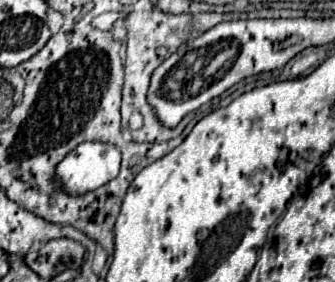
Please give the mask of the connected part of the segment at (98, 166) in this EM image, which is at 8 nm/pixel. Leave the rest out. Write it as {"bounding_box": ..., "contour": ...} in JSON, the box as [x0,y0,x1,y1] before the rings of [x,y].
{"bounding_box":[57,142,121,194],"contour":[[[83,142],[81,146],[77,146],[77,150],[67,154],[65,160],[57,166],[57,180],[63,182],[63,188],[69,194],[85,194],[113,180],[119,174],[119,166],[121,166],[121,150],[117,146],[105,142]]]}

